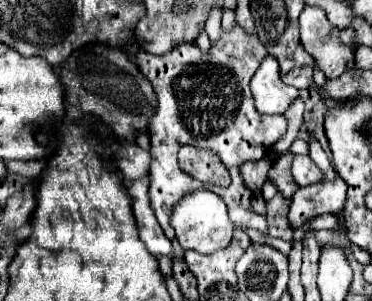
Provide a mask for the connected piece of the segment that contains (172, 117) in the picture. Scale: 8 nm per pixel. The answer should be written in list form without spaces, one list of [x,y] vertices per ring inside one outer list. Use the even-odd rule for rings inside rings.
[[[238,23],[234,25],[232,31],[222,29],[220,39],[210,45],[210,51],[208,53],[204,53],[202,49],[198,49],[198,45],[194,41],[182,43],[182,45],[174,47],[166,55],[150,55],[150,53],[144,53],[144,51],[138,51],[136,53],[138,69],[152,83],[154,93],[158,97],[156,113],[148,121],[148,135],[150,135],[150,145],[152,145],[150,147],[150,157],[152,157],[152,165],[150,165],[150,201],[152,201],[152,207],[156,211],[156,219],[158,219],[158,223],[164,229],[164,235],[168,239],[174,239],[174,235],[176,235],[174,229],[170,227],[170,213],[172,213],[174,203],[180,201],[186,193],[190,193],[194,189],[202,189],[202,187],[214,191],[228,205],[230,219],[234,223],[244,225],[244,227],[254,227],[258,233],[268,235],[266,219],[262,215],[256,215],[252,211],[252,207],[250,207],[252,191],[244,185],[244,181],[242,181],[242,177],[238,173],[238,165],[240,163],[250,161],[250,159],[258,161],[260,157],[264,157],[270,151],[270,147],[276,141],[282,139],[282,135],[286,133],[286,127],[288,127],[288,123],[286,123],[286,119],[282,115],[262,115],[254,107],[254,97],[250,93],[250,79],[252,79],[252,75],[256,73],[256,69],[260,67],[260,63],[264,61],[266,55],[268,55],[266,53],[266,47],[258,41],[258,37],[246,33]],[[200,131],[206,131],[206,145],[214,145],[216,147],[216,153],[220,153],[220,161],[230,171],[232,183],[226,189],[224,187],[204,185],[204,183],[192,179],[190,175],[186,175],[178,167],[178,159],[176,159],[178,149],[182,145],[202,145],[202,133]]]

